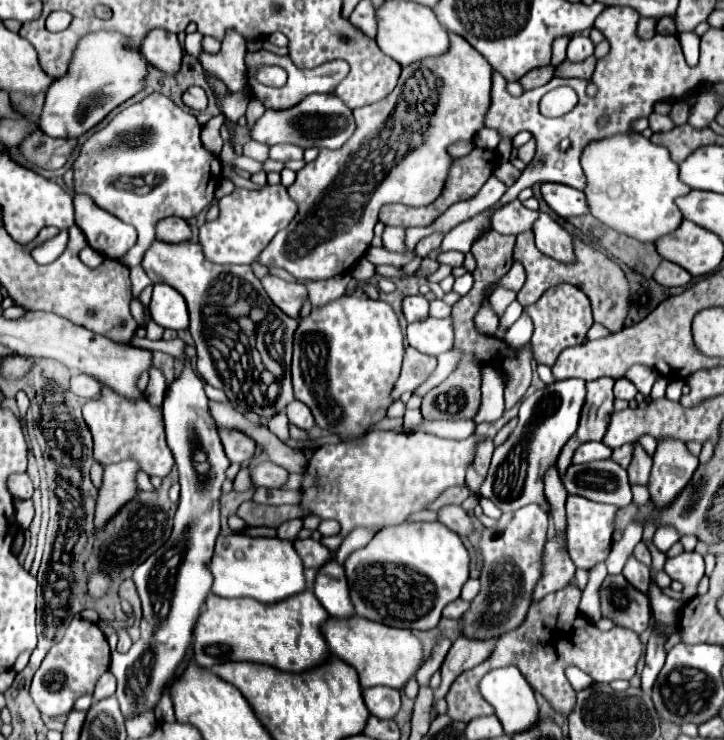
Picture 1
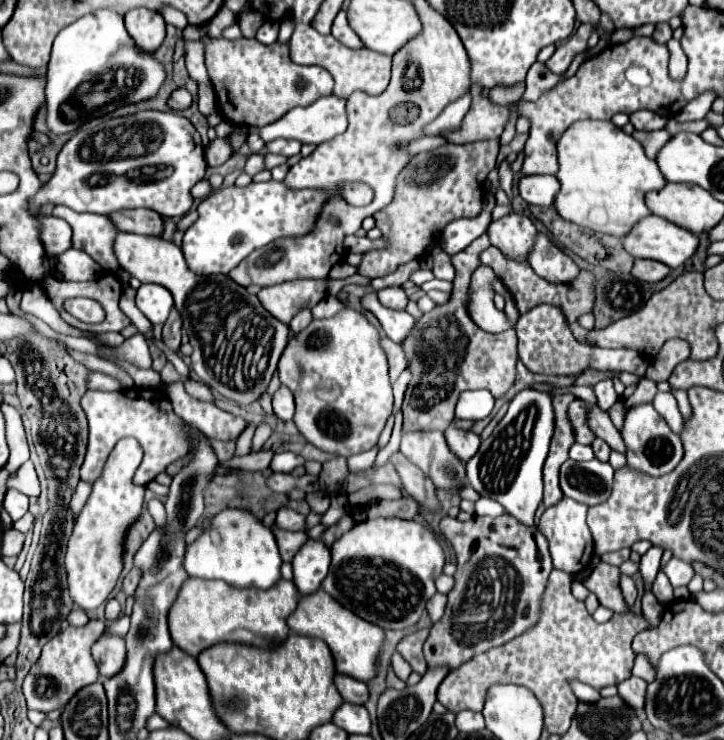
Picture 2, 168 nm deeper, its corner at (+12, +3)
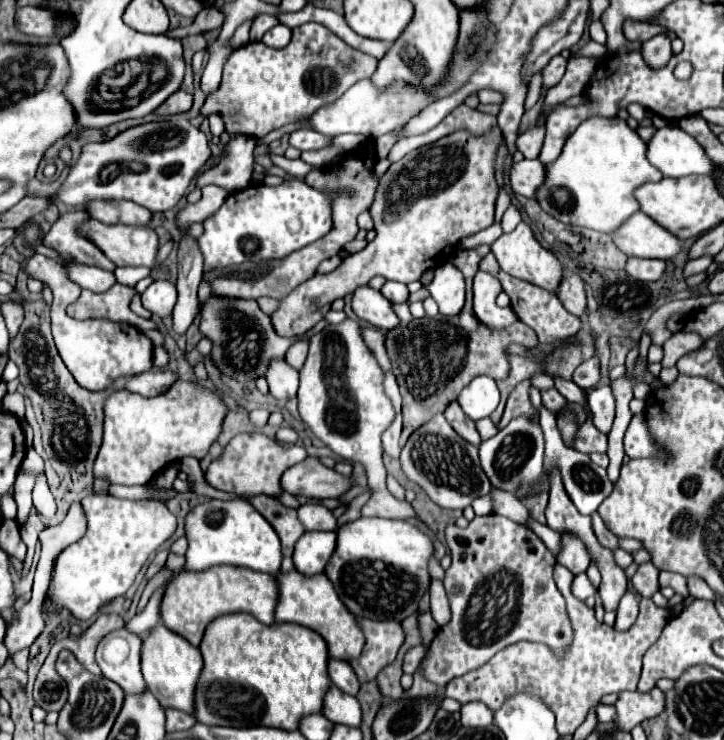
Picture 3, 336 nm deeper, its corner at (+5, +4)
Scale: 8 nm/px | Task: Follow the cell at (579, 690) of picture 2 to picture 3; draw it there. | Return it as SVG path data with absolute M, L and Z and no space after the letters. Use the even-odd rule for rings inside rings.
M598 704L596 706L596 715L599 722L608 723L616 718L616 710L614 705Z

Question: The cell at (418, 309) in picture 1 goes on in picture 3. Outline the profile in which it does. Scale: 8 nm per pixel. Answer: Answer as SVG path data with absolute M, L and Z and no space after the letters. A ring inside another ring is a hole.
M385 282L381 288L381 294L389 300L389 302L407 302L409 298L409 290L405 284L401 282Z

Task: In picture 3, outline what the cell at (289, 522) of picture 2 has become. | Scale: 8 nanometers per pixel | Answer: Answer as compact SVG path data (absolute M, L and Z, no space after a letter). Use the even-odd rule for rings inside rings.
M310 502L299 508L299 520L303 522L305 530L335 530L337 518L329 508L319 502Z

